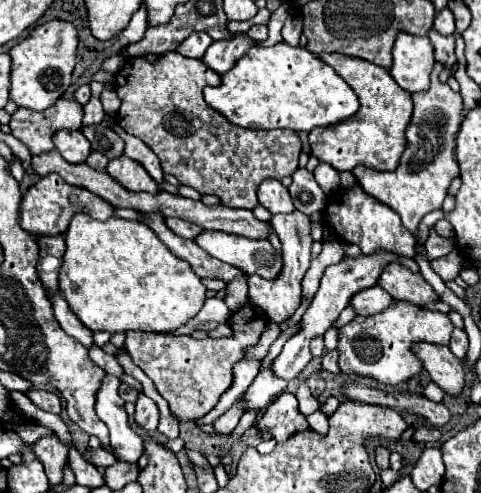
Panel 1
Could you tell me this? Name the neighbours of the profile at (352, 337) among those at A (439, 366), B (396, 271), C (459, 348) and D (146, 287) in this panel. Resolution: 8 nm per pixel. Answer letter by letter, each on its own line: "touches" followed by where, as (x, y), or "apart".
A: touches (426, 342)
B: touches (409, 302)
C: touches (450, 336)
D: apart

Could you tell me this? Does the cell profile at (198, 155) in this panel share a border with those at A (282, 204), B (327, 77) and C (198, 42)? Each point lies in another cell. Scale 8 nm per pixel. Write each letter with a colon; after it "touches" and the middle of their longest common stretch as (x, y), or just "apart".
A: touches (259, 186)
B: touches (231, 121)
C: touches (187, 57)

